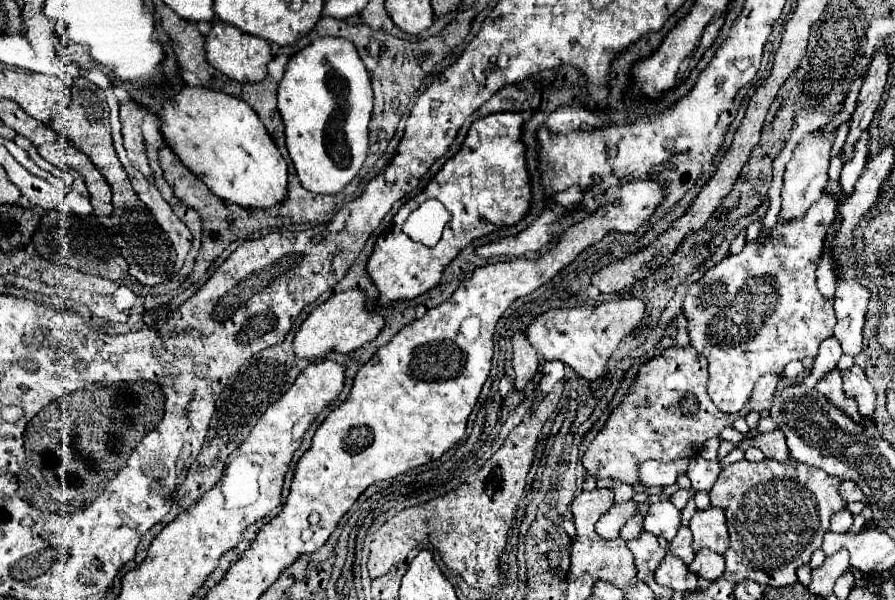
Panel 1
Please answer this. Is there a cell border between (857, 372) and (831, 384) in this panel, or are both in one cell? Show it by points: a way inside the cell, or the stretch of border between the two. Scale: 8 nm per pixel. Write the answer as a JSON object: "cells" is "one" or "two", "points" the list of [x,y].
{"cells":"two","points":[[840,371],[845,394],[858,406],[859,414],[868,421]]}

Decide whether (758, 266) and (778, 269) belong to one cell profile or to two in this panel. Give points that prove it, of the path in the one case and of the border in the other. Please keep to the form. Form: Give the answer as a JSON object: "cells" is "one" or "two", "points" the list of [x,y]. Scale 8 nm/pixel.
{"cells":"one","points":[[768,268]]}

